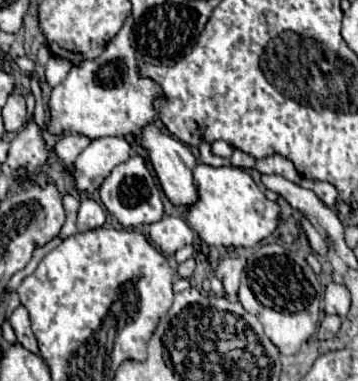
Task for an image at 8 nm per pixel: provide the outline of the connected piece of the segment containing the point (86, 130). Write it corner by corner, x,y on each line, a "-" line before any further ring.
126,19
124,29
108,43
104,53
94,61
84,61
74,65
68,77
52,89
50,95
50,113
52,121
48,129
52,133
82,133
90,139
108,137
108,135
138,135
148,123
160,119
160,111
154,107
156,99
162,99
164,93
160,85
148,77
140,77
138,57
132,51
130,35
134,20

